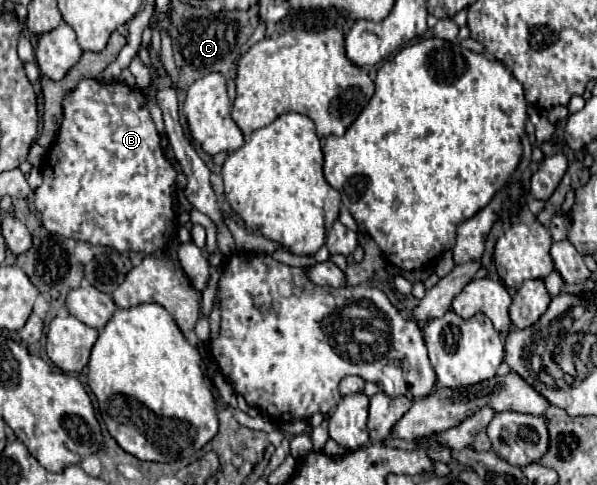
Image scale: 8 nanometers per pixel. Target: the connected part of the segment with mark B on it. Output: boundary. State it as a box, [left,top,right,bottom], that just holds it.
[35,79,177,255]

